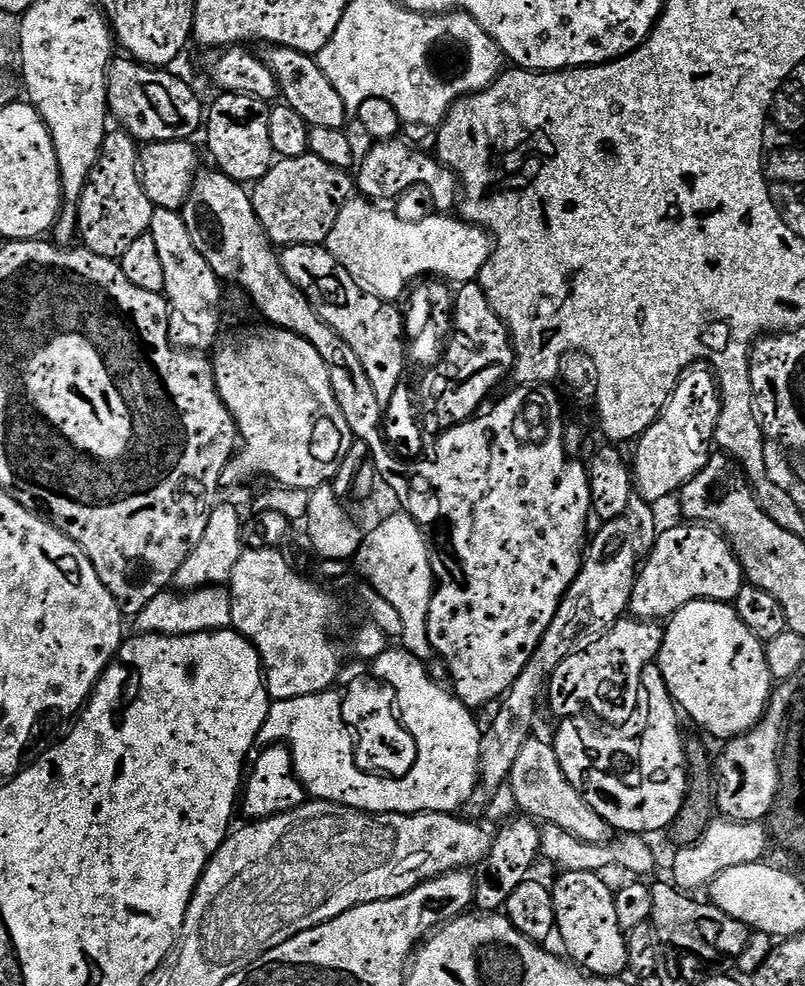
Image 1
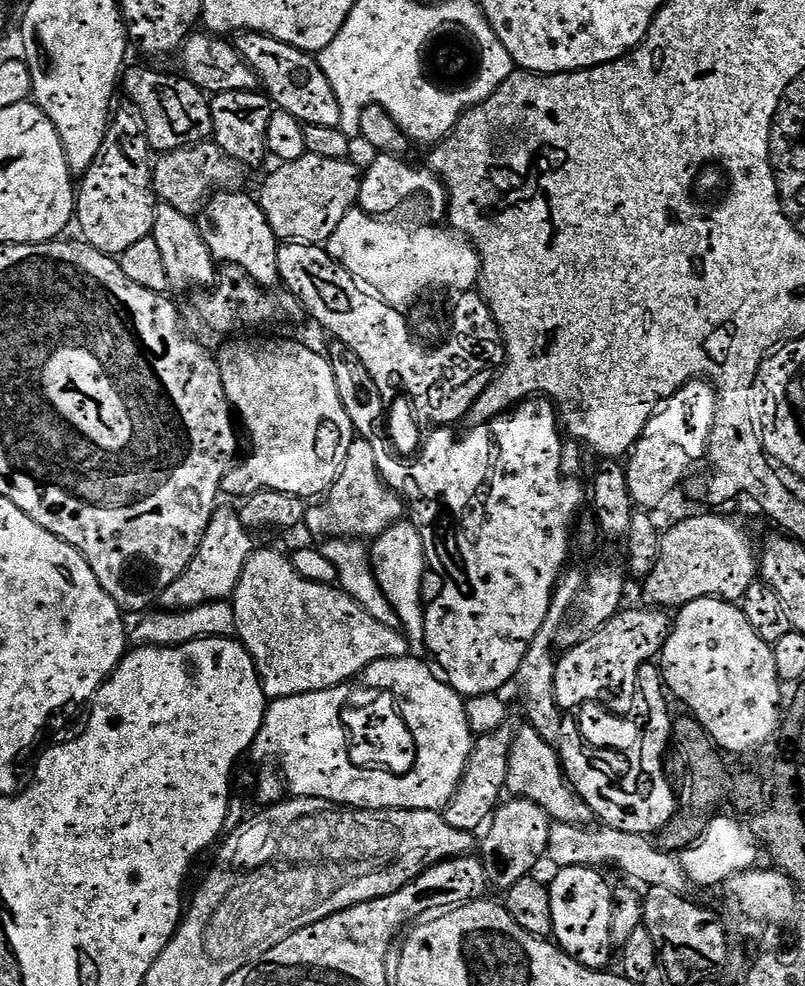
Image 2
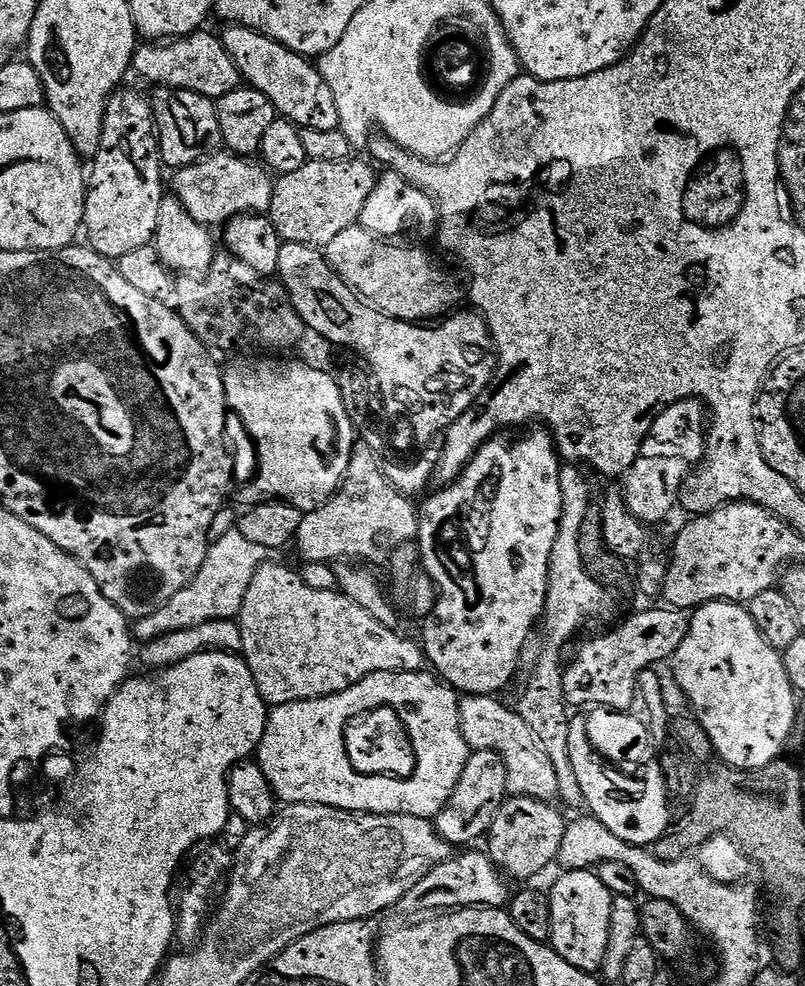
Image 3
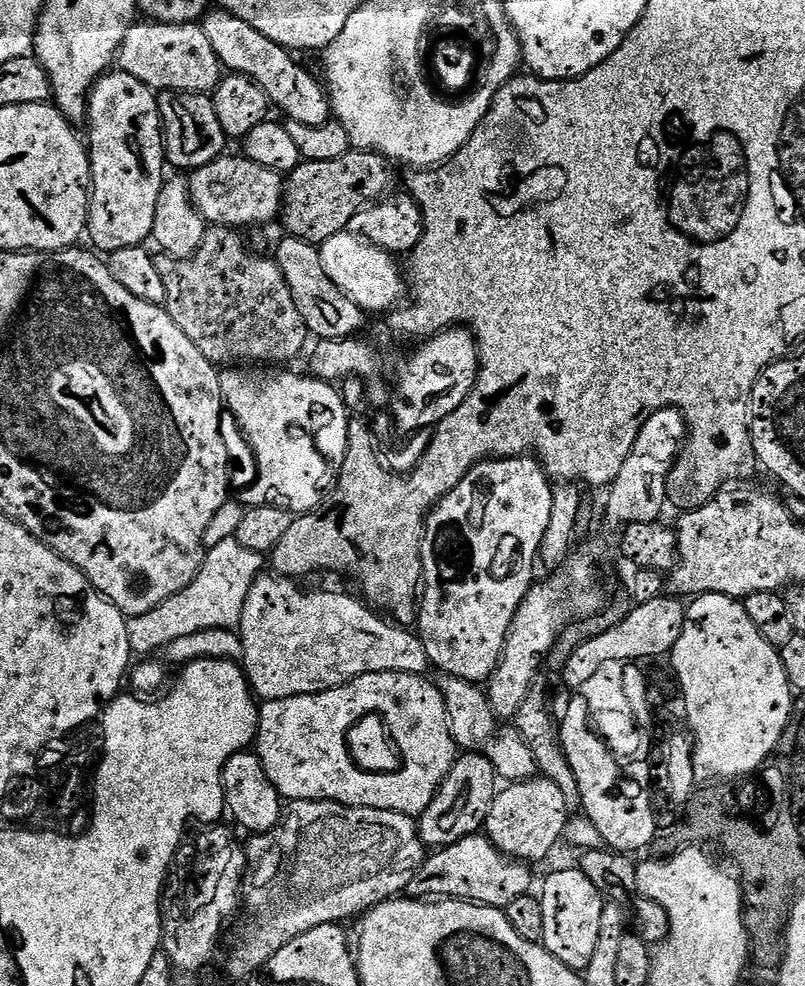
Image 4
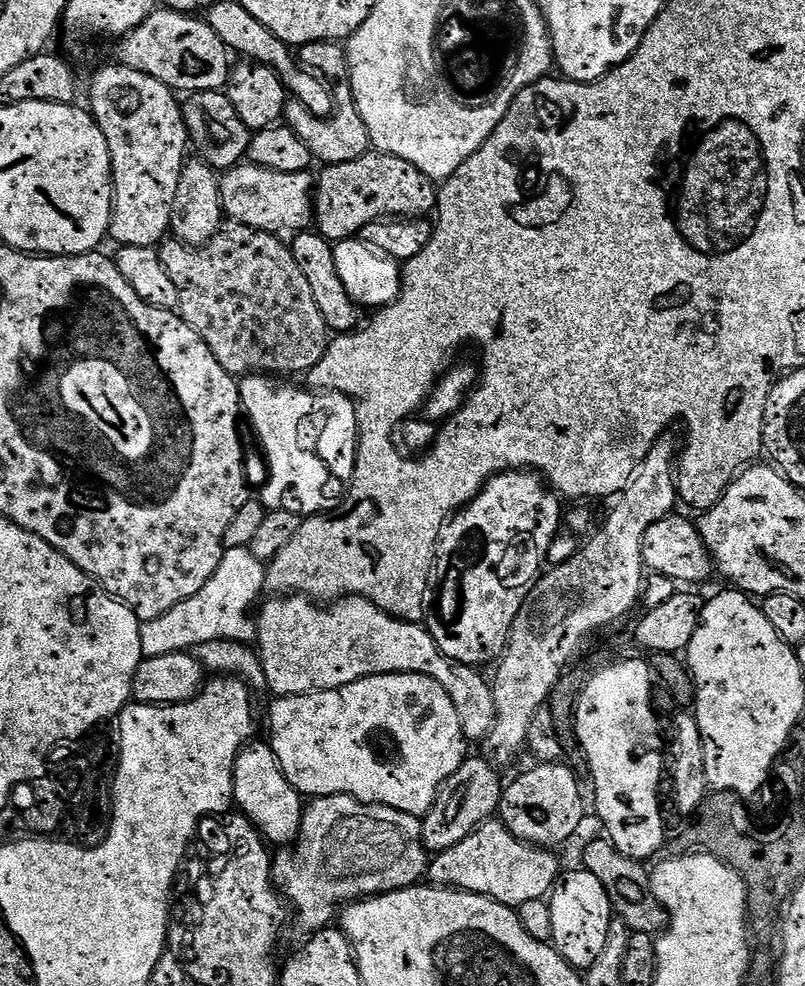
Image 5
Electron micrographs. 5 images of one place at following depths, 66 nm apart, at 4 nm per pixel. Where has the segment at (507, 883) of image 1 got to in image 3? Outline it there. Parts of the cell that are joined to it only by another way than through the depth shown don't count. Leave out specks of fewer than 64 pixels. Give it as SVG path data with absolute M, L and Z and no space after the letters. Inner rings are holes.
M512 796L495 809L496 817L488 828L486 855L505 877L513 876L516 880L528 880L531 876L538 875L551 860L557 859L566 820L563 820L552 807L547 800L535 800L530 796Z

